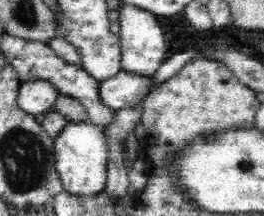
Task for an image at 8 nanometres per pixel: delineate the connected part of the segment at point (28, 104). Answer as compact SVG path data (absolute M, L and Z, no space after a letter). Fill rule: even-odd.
M27 80L19 87L18 105L35 117L53 110L59 91L46 80Z

